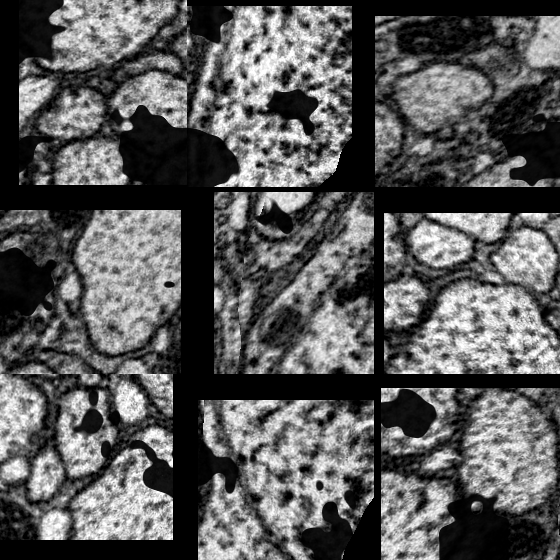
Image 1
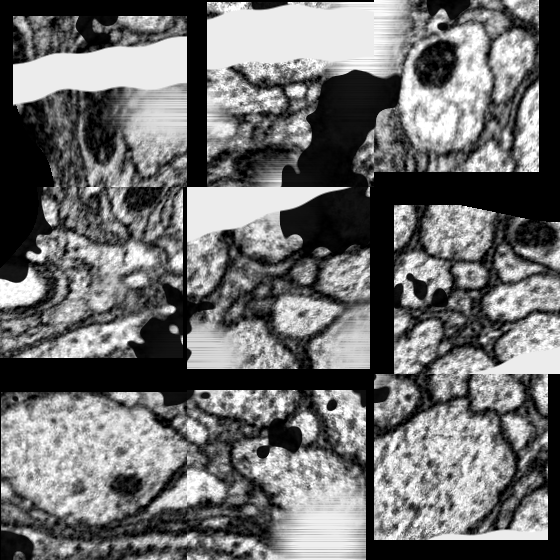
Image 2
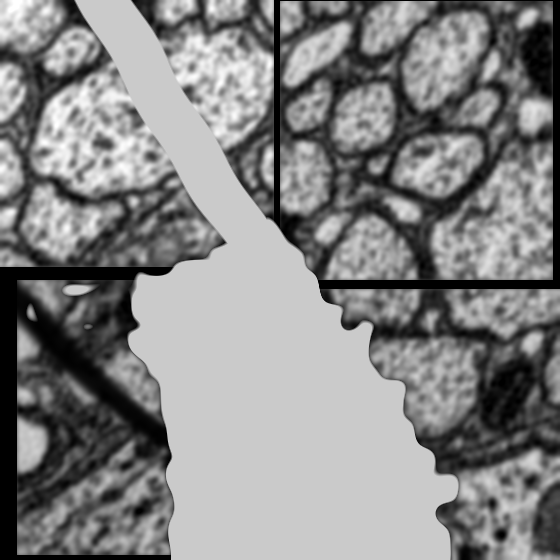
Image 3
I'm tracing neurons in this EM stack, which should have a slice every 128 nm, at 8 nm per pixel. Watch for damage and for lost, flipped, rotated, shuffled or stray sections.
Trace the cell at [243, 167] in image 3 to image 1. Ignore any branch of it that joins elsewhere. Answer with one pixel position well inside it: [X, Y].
[154, 58]

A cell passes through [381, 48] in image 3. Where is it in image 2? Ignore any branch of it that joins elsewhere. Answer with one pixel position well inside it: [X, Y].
[507, 303]

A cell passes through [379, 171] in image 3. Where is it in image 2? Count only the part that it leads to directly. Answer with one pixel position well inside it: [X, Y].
[302, 273]

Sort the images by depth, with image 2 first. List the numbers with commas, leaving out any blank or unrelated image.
2, 1, 3

